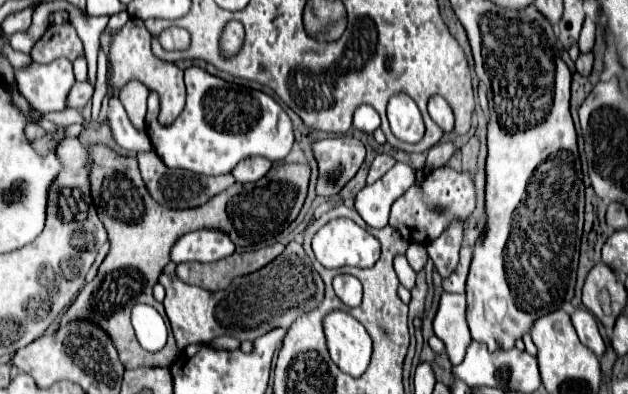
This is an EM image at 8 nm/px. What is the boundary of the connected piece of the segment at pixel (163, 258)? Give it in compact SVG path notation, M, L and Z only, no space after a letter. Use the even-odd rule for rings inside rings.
M94 145L88 149L92 159L90 169L90 189L94 205L98 207L98 219L106 227L110 251L102 261L96 277L82 287L76 301L62 315L58 329L72 321L92 321L102 327L114 339L118 355L126 369L136 367L170 367L180 355L169 320L162 303L154 301L152 287L158 283L158 277L164 265L170 261L170 247L188 231L198 229L218 229L228 233L230 241L236 247L248 247L266 239L276 237L286 229L296 215L306 197L310 167L306 163L278 163L274 165L260 181L256 183L234 183L226 191L218 193L210 203L204 203L196 209L168 209L158 205L144 187L144 181L138 171L134 157L124 157L114 153L106 145ZM136 303L154 305L168 326L168 339L162 351L150 353L140 347L132 323L130 311Z

